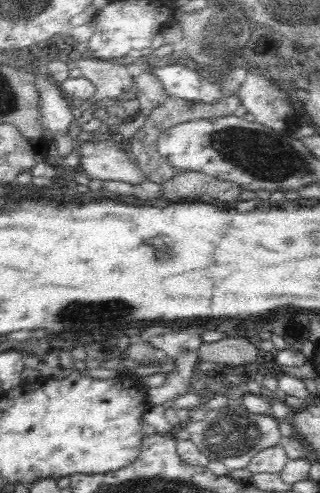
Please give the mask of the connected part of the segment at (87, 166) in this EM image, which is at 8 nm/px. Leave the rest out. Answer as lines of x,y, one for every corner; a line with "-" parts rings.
76,137
72,150
75,149
79,152
77,169
90,179
120,180
130,185
146,180
146,175
140,172
129,153
112,142
82,141

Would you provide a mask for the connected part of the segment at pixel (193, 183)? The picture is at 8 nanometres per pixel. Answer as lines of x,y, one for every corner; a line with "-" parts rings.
186,171
163,182
159,196
164,196
165,203
233,202
241,192
242,187
231,180

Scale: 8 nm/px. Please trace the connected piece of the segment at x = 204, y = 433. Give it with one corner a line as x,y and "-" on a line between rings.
236,396
229,398
229,404
225,408
210,410
202,420
187,422
182,426
190,433
190,442
206,455
210,462
221,462
229,471
246,468
254,454
279,445
281,438
278,421
274,416
247,412
240,406

